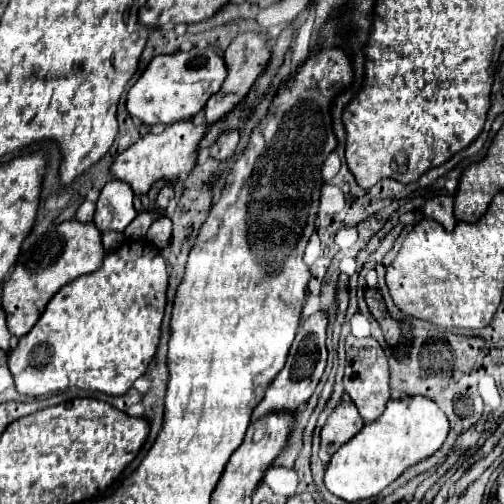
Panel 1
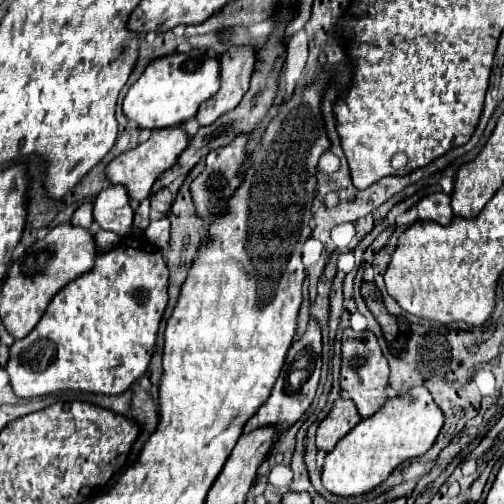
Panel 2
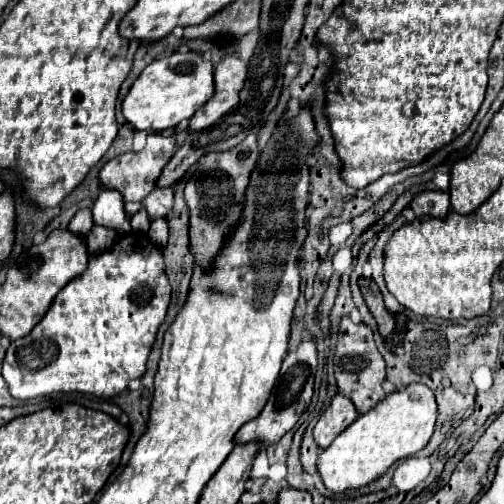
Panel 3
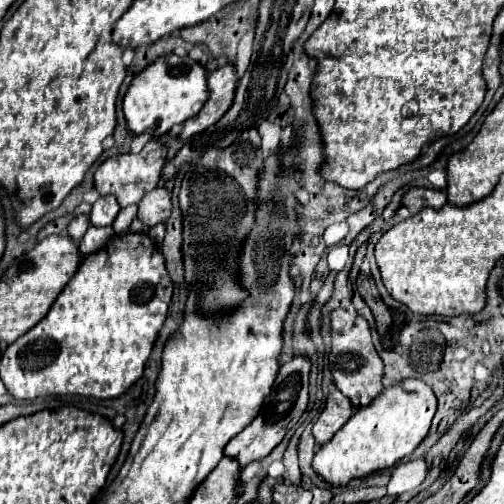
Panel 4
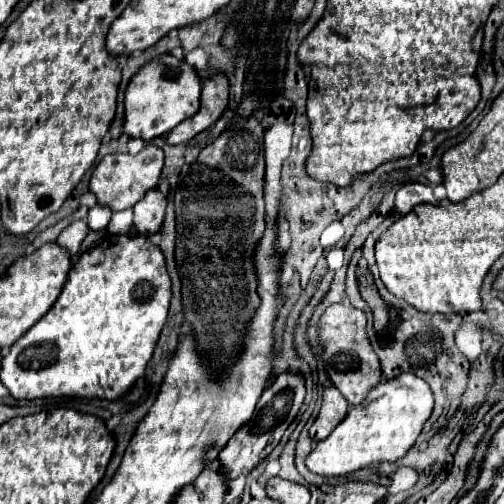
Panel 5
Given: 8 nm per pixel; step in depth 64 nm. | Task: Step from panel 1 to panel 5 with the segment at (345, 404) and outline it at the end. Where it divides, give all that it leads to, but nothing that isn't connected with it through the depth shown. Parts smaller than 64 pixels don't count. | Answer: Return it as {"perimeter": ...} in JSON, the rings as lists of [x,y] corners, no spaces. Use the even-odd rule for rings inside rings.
{"perimeter":[[[326,388],[320,414],[310,428],[312,440],[320,442],[324,440],[324,436],[330,436],[332,428],[336,428],[336,424],[340,424],[340,420],[344,420],[344,416],[348,414],[348,408],[348,400],[344,400],[344,396],[336,388]]]}

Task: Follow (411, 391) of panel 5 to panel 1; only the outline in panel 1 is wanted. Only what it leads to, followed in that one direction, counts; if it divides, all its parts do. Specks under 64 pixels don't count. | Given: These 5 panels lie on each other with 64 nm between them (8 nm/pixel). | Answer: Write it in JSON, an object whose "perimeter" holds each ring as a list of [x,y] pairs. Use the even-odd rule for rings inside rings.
{"perimeter":[[[412,396],[408,400],[390,400],[384,414],[374,420],[372,424],[366,424],[362,428],[362,432],[358,432],[350,442],[346,442],[330,460],[328,464],[328,470],[324,474],[324,482],[326,482],[326,488],[346,500],[346,502],[358,502],[358,500],[364,500],[364,498],[372,498],[376,494],[380,494],[388,484],[392,484],[398,476],[402,476],[410,466],[430,458],[436,450],[440,450],[440,446],[444,444],[446,436],[448,436],[448,418],[446,414],[428,398],[424,396]]]}

